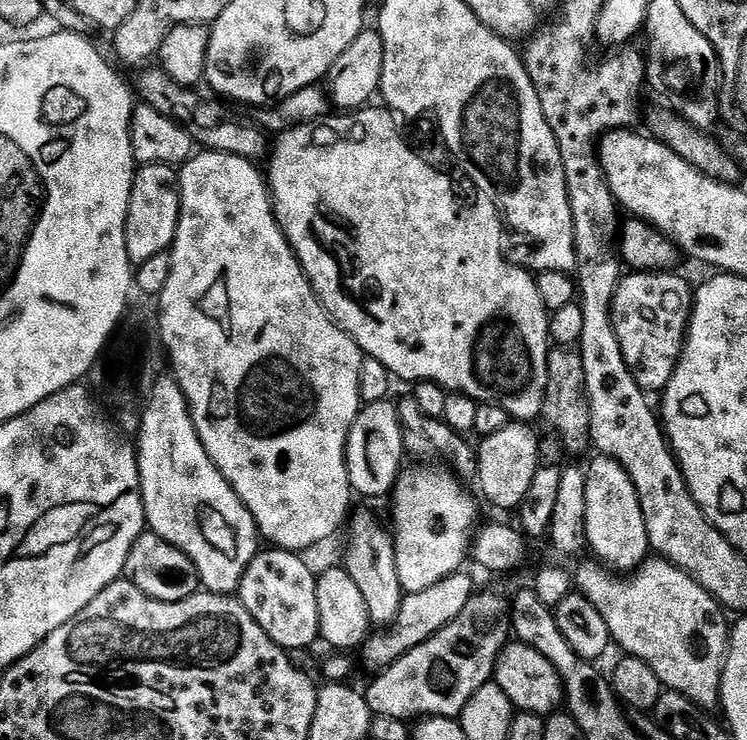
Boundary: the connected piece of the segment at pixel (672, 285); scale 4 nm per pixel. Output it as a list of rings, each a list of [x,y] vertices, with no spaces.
[[[636,270],[628,275],[621,279],[612,299],[612,330],[622,358],[640,389],[646,394],[660,394],[672,377],[680,351],[684,349],[688,319],[692,316],[694,288],[682,277],[668,276],[672,274],[663,271]]]

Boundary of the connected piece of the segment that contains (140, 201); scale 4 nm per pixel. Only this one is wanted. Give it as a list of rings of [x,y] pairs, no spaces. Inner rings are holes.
[[[145,164],[137,167],[132,180],[130,206],[126,218],[126,254],[133,265],[150,262],[154,254],[171,249],[180,217],[178,176],[167,164]],[[173,172],[173,173],[172,173]]]

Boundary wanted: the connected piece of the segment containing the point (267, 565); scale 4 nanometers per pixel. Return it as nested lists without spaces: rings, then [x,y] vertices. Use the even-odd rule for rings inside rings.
[[[270,548],[268,552],[261,551],[257,553],[256,557],[251,560],[251,563],[247,567],[247,570],[243,574],[243,578],[240,580],[240,587],[238,589],[238,599],[245,609],[254,617],[255,621],[267,632],[267,636],[271,640],[283,648],[287,652],[303,651],[310,648],[310,644],[317,641],[319,637],[320,623],[318,622],[318,610],[317,610],[317,594],[316,594],[316,577],[315,571],[311,571],[309,566],[302,562],[303,557],[299,553],[288,552],[284,549]]]

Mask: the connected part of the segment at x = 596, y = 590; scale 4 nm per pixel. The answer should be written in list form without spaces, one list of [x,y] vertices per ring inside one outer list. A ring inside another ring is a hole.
[[[648,558],[627,578],[619,578],[599,562],[591,563],[577,566],[574,588],[590,601],[598,614],[602,614],[611,643],[615,647],[617,644],[621,653],[646,662],[646,666],[658,674],[661,685],[667,691],[686,694],[690,702],[705,712],[715,713],[720,708],[720,679],[724,673],[724,657],[728,655],[730,639],[730,624],[724,621],[725,609],[697,580],[687,576],[680,568],[675,568],[669,560]]]

